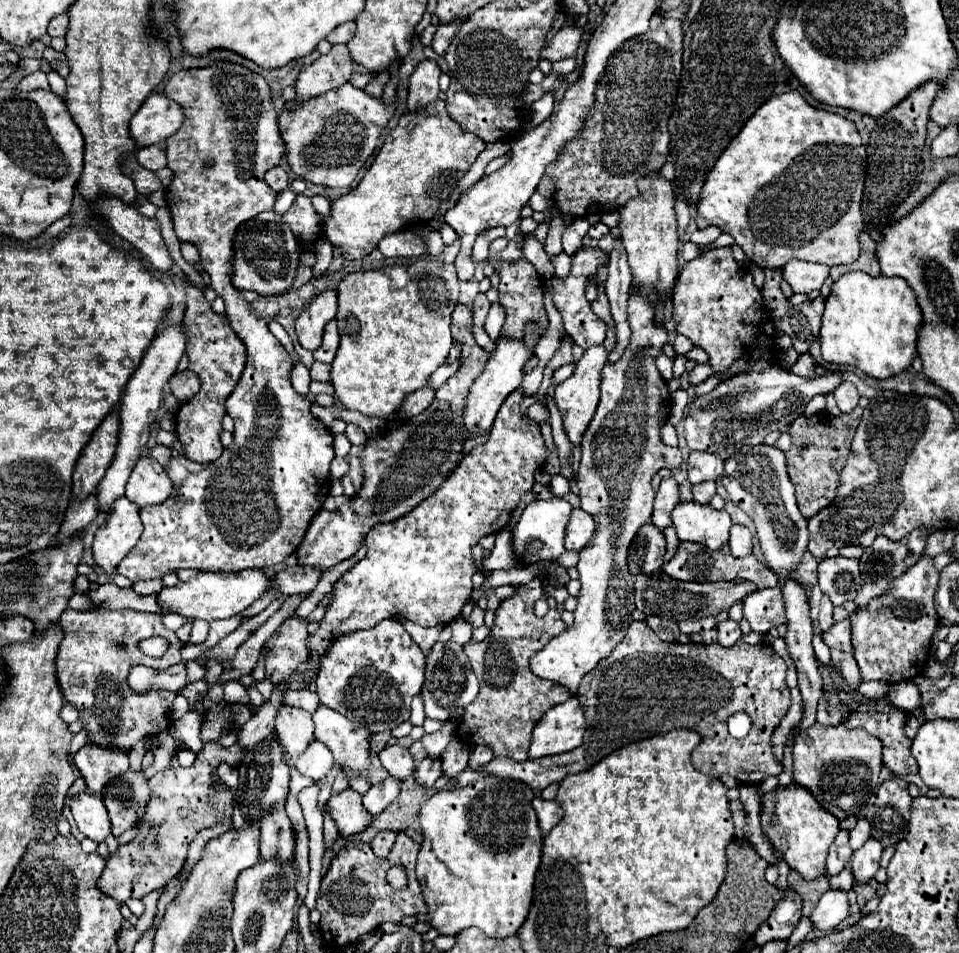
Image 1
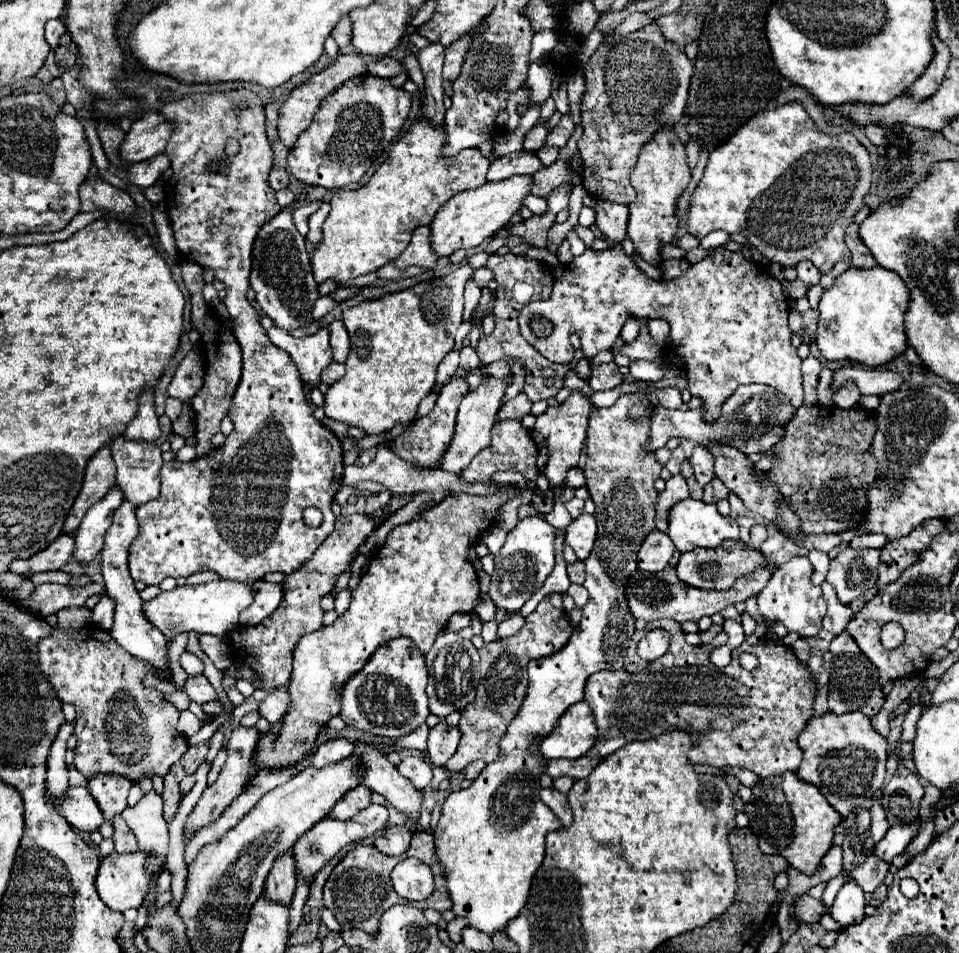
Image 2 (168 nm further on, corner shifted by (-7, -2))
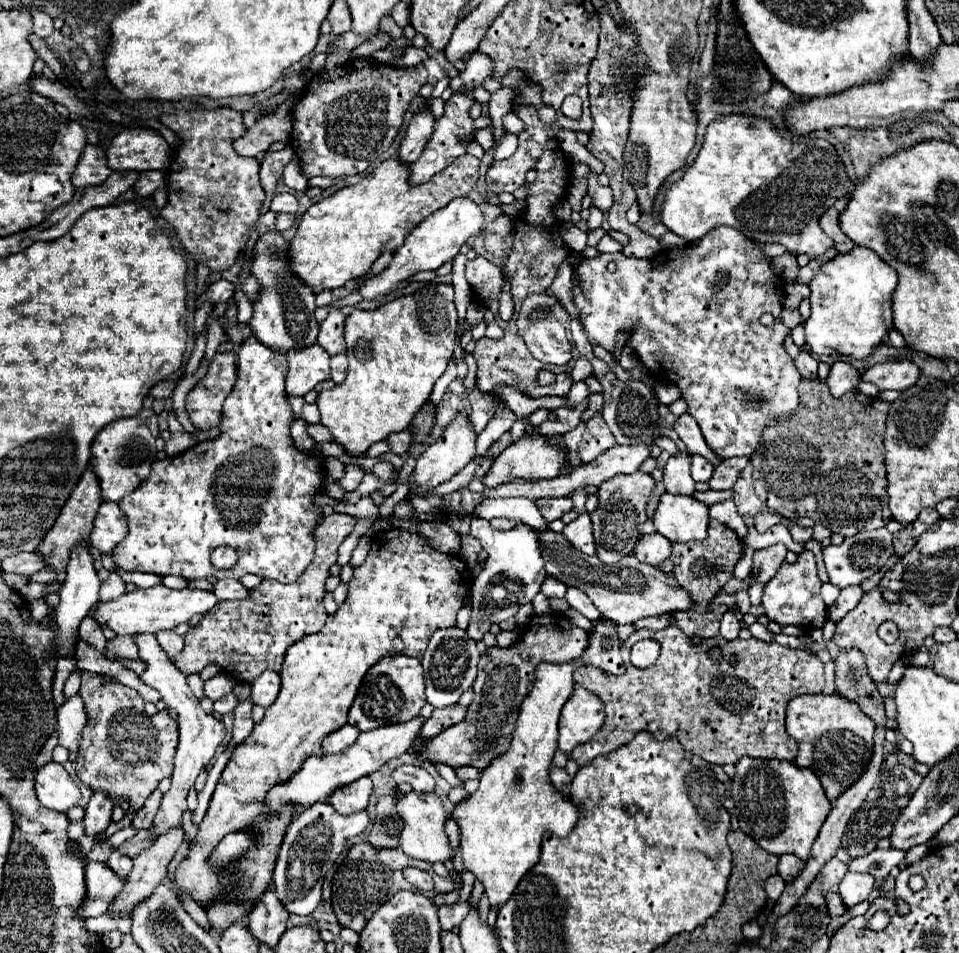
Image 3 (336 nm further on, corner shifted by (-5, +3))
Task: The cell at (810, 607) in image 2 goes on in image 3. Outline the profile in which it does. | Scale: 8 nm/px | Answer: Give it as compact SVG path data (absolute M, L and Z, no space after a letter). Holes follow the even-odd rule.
M804 551L794 565L782 563L778 573L766 583L762 607L770 621L778 625L798 625L802 629L822 629L826 623L826 605L820 597L822 581L818 579L816 561L810 551Z

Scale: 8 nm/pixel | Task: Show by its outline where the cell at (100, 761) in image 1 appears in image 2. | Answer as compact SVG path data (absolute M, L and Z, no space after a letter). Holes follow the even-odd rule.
M96 774L96 778L88 778L88 790L96 798L106 820L112 820L114 814L126 808L128 790L132 784L134 782L128 782L128 778L120 774Z

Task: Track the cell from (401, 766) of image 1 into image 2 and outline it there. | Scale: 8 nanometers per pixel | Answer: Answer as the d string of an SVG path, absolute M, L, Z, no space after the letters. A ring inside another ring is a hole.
M408 756L400 762L398 772L408 778L418 790L424 790L432 780L432 766L418 756Z

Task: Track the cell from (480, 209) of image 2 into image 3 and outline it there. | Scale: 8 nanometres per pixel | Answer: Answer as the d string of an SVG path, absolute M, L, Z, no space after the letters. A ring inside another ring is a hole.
M456 197L454 201L450 201L450 205L438 209L436 213L432 213L426 221L422 221L412 233L410 237L406 237L406 241L402 243L402 247L398 247L394 253L392 253L392 261L388 263L388 267L370 277L360 293L364 299L378 299L390 291L394 291L396 287L404 287L408 285L408 281L412 279L412 275L416 275L418 271L436 271L440 269L446 261L452 261L454 255L460 251L460 247L476 237L482 229L482 223L484 223L484 217L480 213L480 207L468 199L468 197Z

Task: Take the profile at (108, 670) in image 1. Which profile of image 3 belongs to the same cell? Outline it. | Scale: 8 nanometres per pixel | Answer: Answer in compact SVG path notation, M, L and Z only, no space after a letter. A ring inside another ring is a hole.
M82 671L82 687L80 697L84 699L86 713L88 713L88 725L84 727L82 741L80 741L80 757L76 761L76 773L80 781L92 789L92 791L104 791L110 795L112 803L122 807L124 813L136 813L142 809L148 795L158 787L158 783L172 775L172 761L178 745L178 725L170 715L156 713L148 717L144 713L144 701L138 691L120 685L116 681L102 683L102 675Z

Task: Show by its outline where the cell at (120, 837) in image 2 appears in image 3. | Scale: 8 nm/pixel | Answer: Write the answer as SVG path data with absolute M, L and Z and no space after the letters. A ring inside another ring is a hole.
M112 853L106 865L110 865L110 869L114 873L118 873L118 877L126 879L128 873L130 873L130 869L132 869L132 859L130 857L124 857L122 853Z

